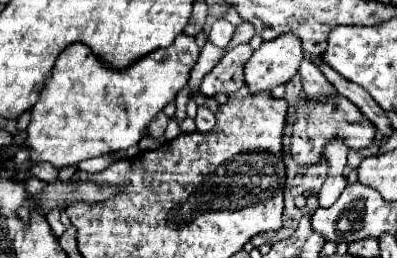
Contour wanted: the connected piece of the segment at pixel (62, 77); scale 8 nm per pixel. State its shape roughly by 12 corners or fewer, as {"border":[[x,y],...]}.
{"border":[[195,37],[117,71],[75,43],[43,81],[29,163],[135,147],[187,85]]}

